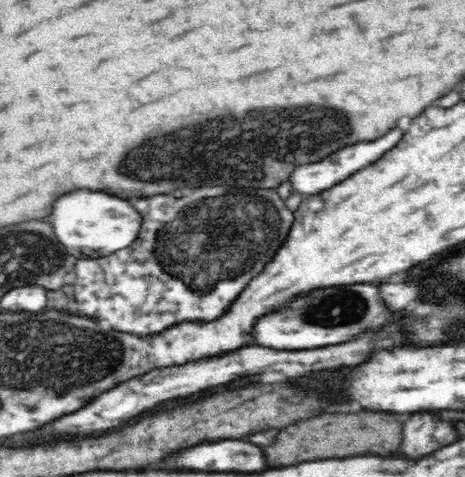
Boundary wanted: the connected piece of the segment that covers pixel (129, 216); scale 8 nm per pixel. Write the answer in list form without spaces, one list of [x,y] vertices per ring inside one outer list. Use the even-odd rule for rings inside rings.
[[[78,190],[62,196],[54,208],[54,232],[60,244],[76,258],[102,258],[129,248],[141,238],[143,216],[129,199],[106,192]]]

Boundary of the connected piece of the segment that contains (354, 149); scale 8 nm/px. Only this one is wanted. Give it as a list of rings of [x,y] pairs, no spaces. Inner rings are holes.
[[[388,130],[386,134],[382,134],[382,136],[376,138],[376,140],[370,140],[370,142],[356,142],[356,144],[339,148],[336,152],[330,152],[328,156],[323,156],[316,162],[307,162],[296,166],[287,176],[288,184],[290,184],[290,188],[292,188],[292,193],[296,192],[296,194],[302,194],[305,198],[308,195],[316,194],[318,191],[336,184],[355,170],[376,162],[376,159],[380,158],[386,150],[390,150],[401,136],[402,134],[400,134],[398,130]]]

